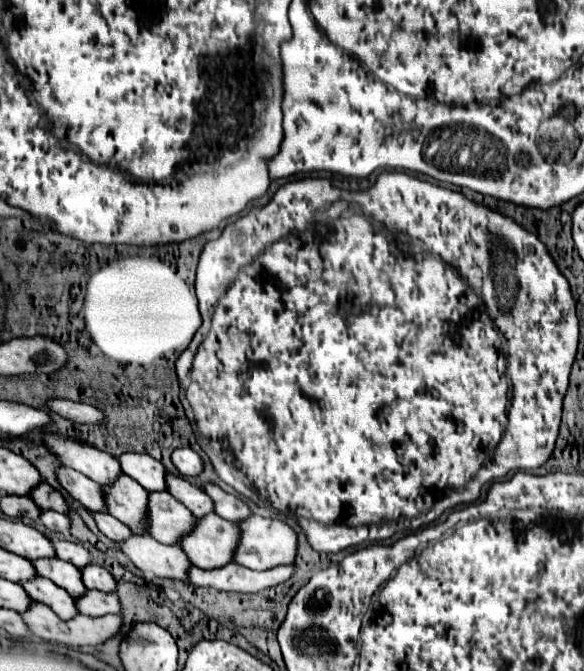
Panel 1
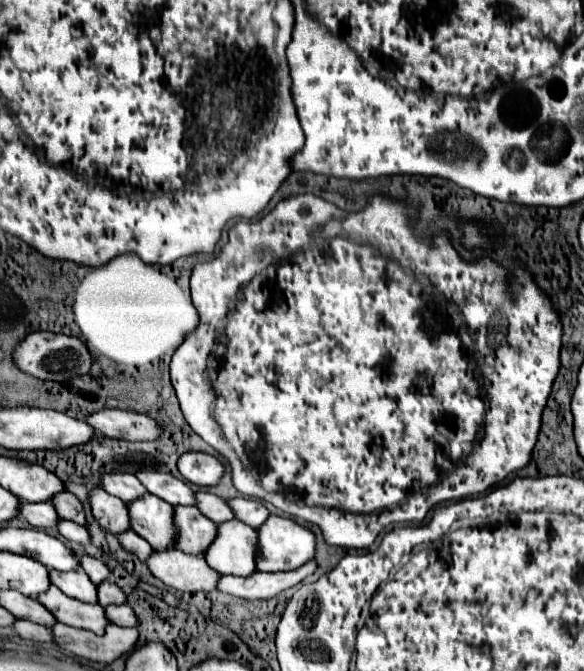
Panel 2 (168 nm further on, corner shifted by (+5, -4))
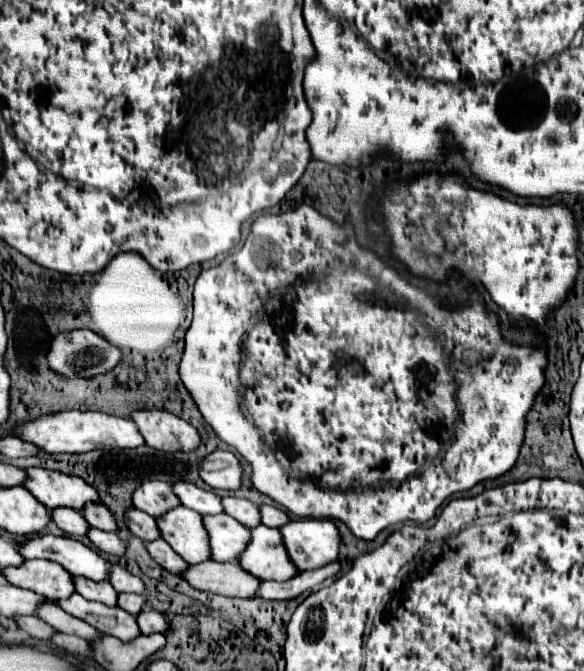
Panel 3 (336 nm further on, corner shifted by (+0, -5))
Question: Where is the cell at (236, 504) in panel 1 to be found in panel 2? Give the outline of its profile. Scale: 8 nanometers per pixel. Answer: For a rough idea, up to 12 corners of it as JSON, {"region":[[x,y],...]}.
{"region":[[256,499],[228,501],[236,519],[258,529],[270,511]]}

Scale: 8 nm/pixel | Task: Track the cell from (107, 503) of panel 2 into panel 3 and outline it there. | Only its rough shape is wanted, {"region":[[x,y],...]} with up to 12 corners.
{"region":[[129,508],[125,524],[141,540],[159,538],[155,518]]}

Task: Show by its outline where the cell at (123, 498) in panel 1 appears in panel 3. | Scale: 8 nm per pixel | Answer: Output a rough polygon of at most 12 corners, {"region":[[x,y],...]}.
{"region":[[177,506],[157,518],[185,562],[209,560],[201,514]]}

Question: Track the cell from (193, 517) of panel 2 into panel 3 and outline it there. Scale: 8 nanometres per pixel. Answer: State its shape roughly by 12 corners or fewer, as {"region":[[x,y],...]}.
{"region":[[227,514],[203,516],[211,558],[235,562],[249,528]]}

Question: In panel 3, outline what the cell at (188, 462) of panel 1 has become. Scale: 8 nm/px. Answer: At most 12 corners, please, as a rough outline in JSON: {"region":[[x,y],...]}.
{"region":[[215,450],[201,460],[199,476],[211,488],[237,490],[241,464]]}

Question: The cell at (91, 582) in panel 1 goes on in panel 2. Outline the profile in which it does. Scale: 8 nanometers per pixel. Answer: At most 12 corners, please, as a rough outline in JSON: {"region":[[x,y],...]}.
{"region":[[104,581],[98,585],[98,603],[124,605],[124,591],[112,583]]}

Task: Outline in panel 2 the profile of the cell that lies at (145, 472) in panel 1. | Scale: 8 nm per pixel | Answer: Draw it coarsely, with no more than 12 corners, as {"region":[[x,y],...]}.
{"region":[[156,471],[136,473],[170,505],[196,505],[194,489]]}

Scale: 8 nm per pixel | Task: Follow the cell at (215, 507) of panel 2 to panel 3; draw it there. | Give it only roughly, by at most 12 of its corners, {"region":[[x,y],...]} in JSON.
{"region":[[223,498],[223,512],[247,528],[261,524],[257,506],[243,498]]}

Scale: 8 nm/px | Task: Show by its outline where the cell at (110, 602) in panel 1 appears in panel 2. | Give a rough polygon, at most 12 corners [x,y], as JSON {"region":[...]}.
{"region":[[112,605],[108,617],[120,627],[138,627],[130,605]]}

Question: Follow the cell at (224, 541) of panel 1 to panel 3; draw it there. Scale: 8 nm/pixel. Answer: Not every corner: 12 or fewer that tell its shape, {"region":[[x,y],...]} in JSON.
{"region":[[263,524],[237,564],[261,580],[285,582],[299,572],[281,532]]}

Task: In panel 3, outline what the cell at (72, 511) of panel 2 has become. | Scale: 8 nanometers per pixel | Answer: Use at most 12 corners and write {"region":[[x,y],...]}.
{"region":[[103,504],[85,506],[89,526],[113,532],[117,528]]}

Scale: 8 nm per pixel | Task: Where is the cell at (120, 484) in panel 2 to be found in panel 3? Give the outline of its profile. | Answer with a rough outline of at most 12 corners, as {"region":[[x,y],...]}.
{"region":[[145,482],[133,506],[157,518],[179,506],[167,482]]}

